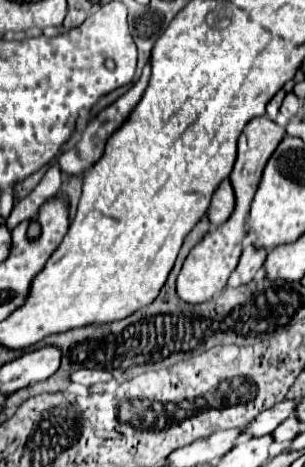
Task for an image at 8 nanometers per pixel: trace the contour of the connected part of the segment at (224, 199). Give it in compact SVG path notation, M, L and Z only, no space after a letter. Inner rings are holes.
M224 179L218 187L218 191L212 197L212 205L210 205L210 221L212 223L224 223L232 211L236 207L236 197L234 197L234 189L230 185L230 179Z

